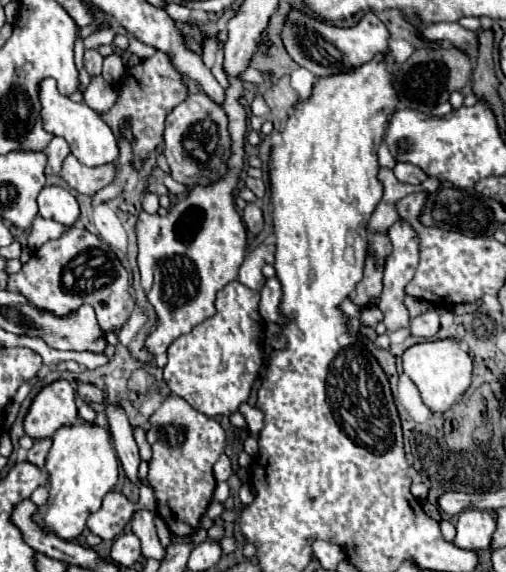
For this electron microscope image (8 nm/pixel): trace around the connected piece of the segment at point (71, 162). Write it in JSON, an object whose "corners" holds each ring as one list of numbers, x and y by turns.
{"corners":[[73,155,65,157,61,169,61,177,67,181,67,185,83,195,95,195,99,189,113,183,115,175,117,175,117,163,101,167,85,167]]}

